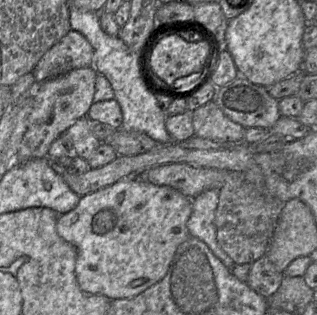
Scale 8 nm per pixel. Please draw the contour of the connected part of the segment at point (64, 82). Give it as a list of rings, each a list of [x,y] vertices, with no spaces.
[[[93,66],[71,70],[50,78],[35,87],[34,107],[27,119],[27,128],[21,141],[17,160],[47,158],[51,144],[78,120],[87,116],[94,103],[97,72]]]

